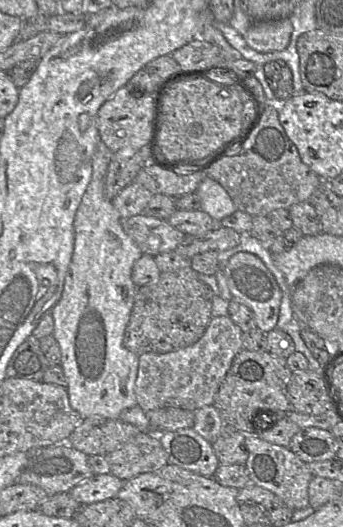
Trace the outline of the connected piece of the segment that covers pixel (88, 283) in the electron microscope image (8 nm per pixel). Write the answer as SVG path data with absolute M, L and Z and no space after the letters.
M102 141L92 156L92 177L74 217L74 247L59 301L51 310L53 337L61 351L61 367L67 379L71 407L82 419L104 417L119 419L121 413L137 405L135 381L138 357L123 345L123 336L130 319L137 287L131 273L134 263L143 255L135 242L124 232L122 218L111 200L104 195L104 181L111 154Z

